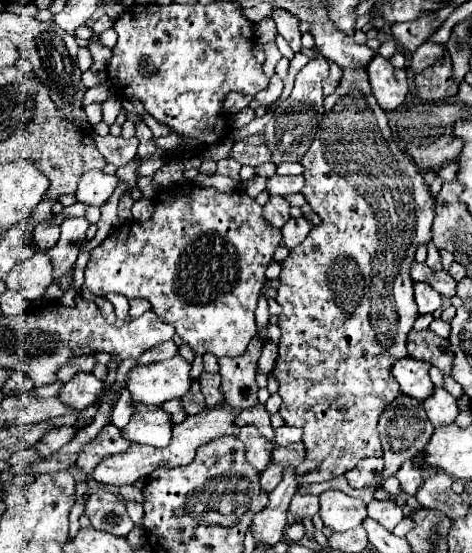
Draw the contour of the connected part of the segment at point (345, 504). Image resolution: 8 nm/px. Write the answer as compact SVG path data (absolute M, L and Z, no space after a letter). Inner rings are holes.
M325 491L319 495L321 509L319 515L331 531L349 531L363 523L367 509L361 499L349 497L341 491Z

